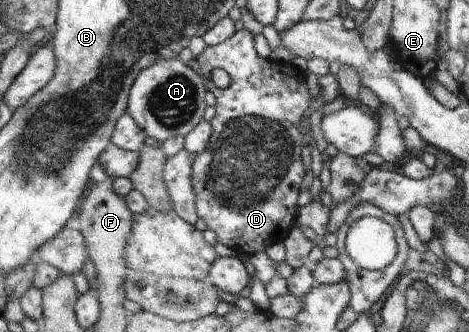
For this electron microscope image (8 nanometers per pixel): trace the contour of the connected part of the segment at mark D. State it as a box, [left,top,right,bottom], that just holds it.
[193,28,310,257]

